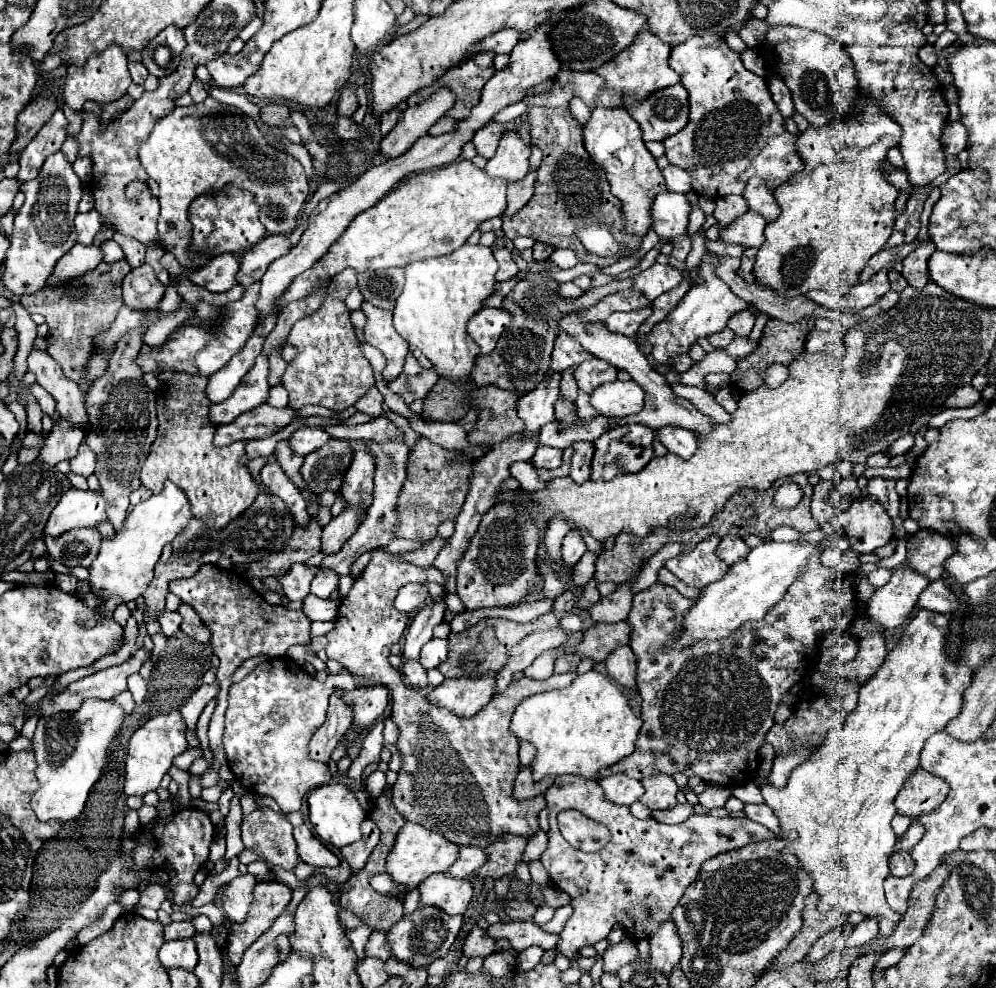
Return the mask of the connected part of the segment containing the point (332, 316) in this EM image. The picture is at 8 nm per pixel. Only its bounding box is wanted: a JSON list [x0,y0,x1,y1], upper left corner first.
[282,268,374,414]

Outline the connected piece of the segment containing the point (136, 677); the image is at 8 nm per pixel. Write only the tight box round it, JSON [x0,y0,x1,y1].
[128,672,146,704]

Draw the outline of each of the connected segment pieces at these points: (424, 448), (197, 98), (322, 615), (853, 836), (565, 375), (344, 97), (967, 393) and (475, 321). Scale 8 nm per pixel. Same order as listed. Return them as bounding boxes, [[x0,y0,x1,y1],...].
[[396,438,472,542],[188,78,208,102],[304,594,338,620],[760,610,972,936],[560,366,578,400],[336,84,358,116],[944,384,980,408],[468,308,512,354]]

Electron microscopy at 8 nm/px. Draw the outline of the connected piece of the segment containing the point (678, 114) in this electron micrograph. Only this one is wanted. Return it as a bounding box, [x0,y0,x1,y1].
[626,84,688,140]

